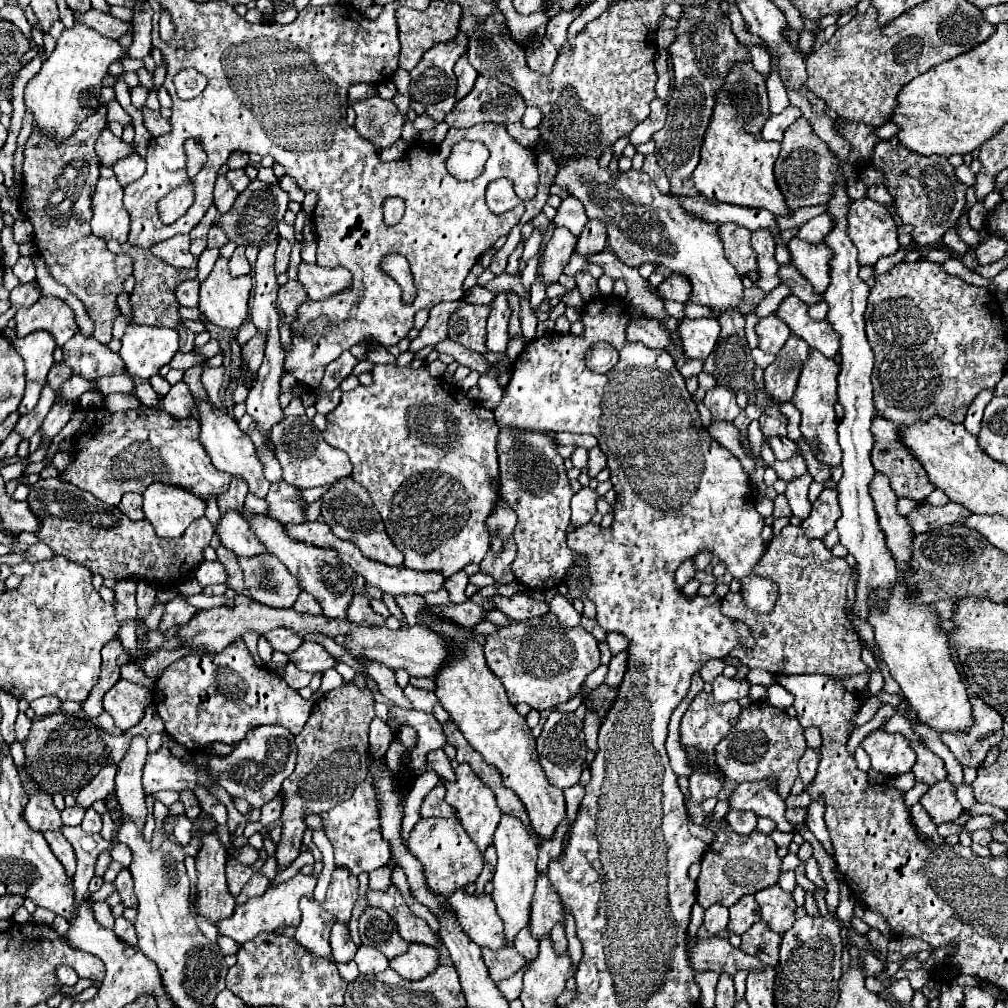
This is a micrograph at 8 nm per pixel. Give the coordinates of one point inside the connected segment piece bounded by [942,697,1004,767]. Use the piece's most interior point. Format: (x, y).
(986, 731)

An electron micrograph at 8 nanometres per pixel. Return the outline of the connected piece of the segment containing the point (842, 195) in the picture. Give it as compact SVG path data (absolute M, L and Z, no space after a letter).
M836 187L834 197L828 201L828 215L834 219L834 229L824 239L824 243L834 251L834 257L830 261L830 285L826 289L826 303L830 305L828 311L828 323L834 327L834 331L840 335L840 355L842 355L842 371L838 375L838 403L844 407L844 419L838 425L838 441L842 447L842 469L844 475L836 485L838 501L842 509L842 517L836 521L836 529L840 533L840 543L856 557L856 569L858 569L858 587L856 587L856 603L854 613L860 619L868 617L868 593L872 587L878 587L878 603L884 603L888 595L888 587L896 581L896 563L892 555L888 555L888 547L884 543L884 533L878 525L878 515L874 511L874 503L870 497L870 481L874 477L874 467L870 463L870 451L874 445L870 425L872 419L878 415L874 403L872 403L872 365L874 355L868 345L866 333L864 333L864 309L868 299L868 285L858 277L860 265L856 261L856 247L848 239L848 203L850 197L846 195L846 187Z

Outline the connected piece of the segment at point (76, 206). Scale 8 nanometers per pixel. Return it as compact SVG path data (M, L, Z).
M100 105L98 113L84 119L84 123L80 123L64 143L60 143L60 147L48 143L40 131L32 131L24 145L20 211L34 225L34 245L46 259L50 275L84 303L94 321L94 339L106 345L112 339L112 323L120 315L116 297L124 289L124 279L132 273L132 259L126 253L110 253L106 241L98 239L90 231L90 199L100 177L100 161L94 153L94 143L104 127L106 105Z

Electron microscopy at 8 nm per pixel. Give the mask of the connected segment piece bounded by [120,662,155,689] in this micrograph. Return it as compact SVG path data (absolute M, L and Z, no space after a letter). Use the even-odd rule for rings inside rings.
M132 662L126 663L120 668L120 676L123 679L144 685L151 689L153 689L155 685L155 681L149 677L146 677L142 669Z

